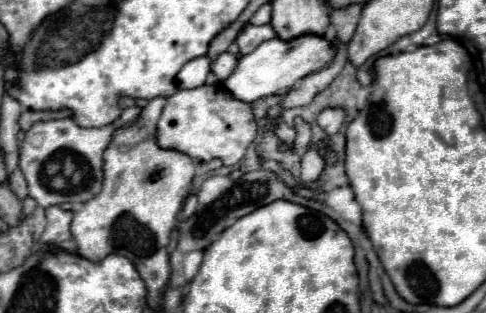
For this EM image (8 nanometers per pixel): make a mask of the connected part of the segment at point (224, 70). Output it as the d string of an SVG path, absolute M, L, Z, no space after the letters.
M223 52L219 54L213 62L211 62L211 70L213 74L221 80L221 78L227 78L231 72L233 72L233 66L237 66L237 56L235 54L229 54L229 52Z

